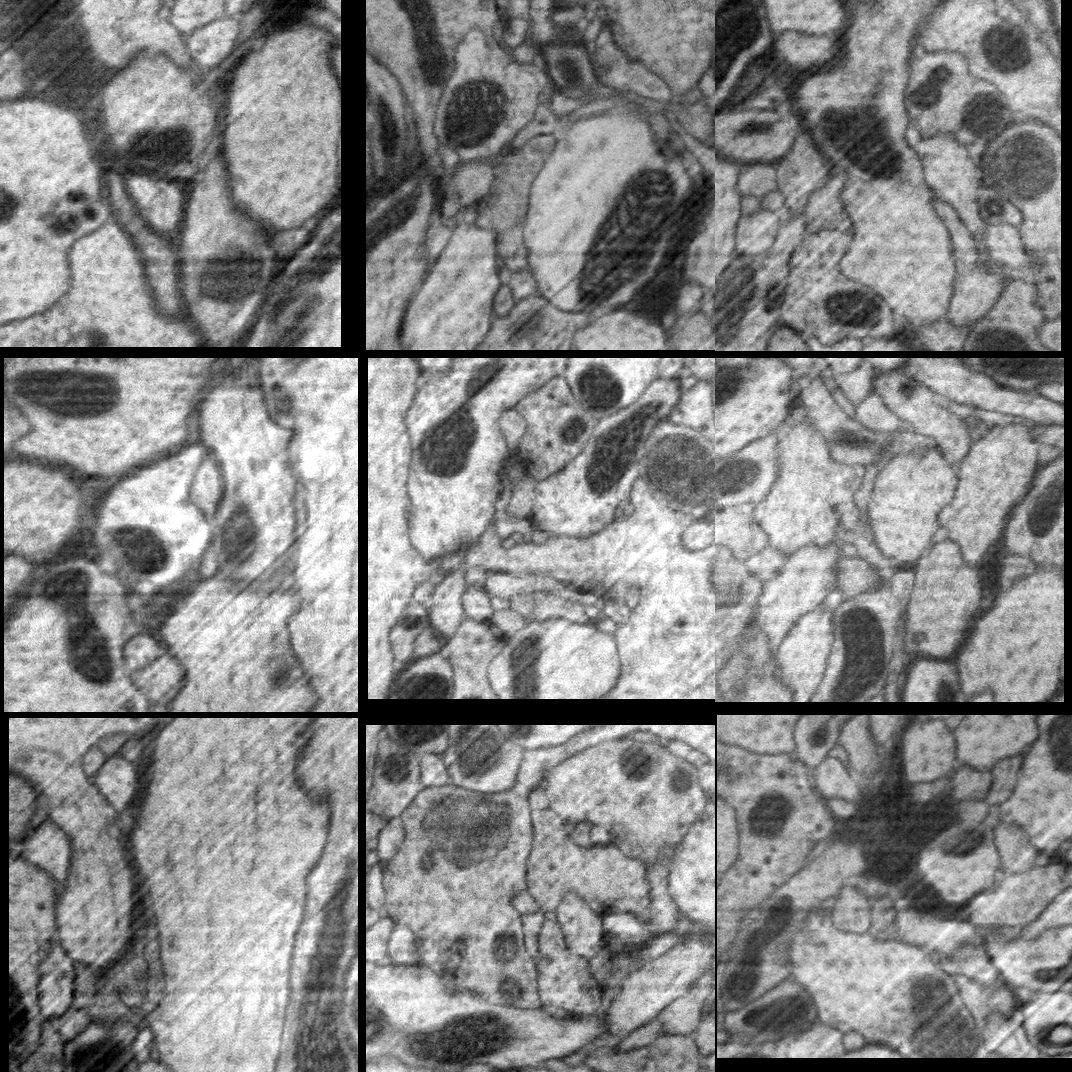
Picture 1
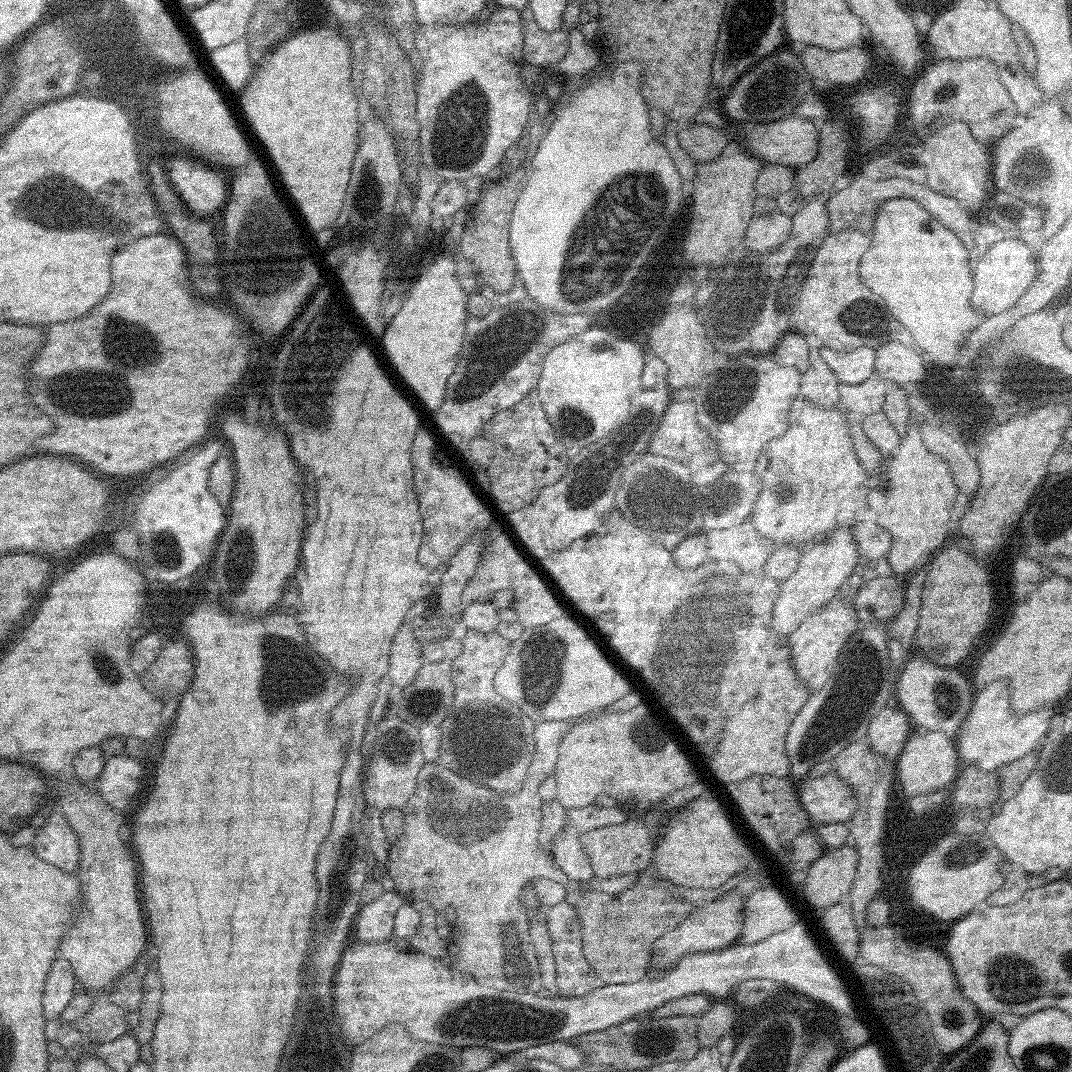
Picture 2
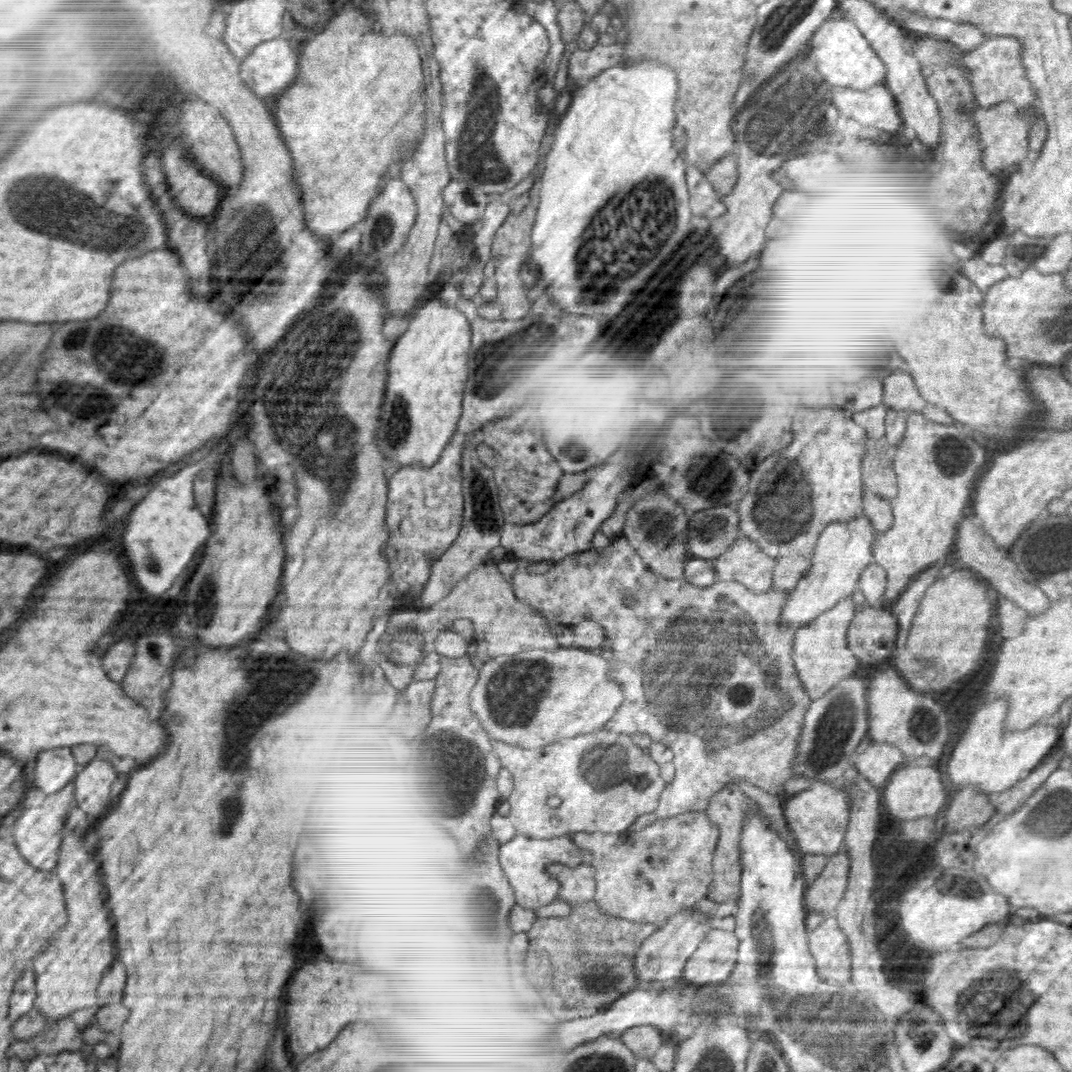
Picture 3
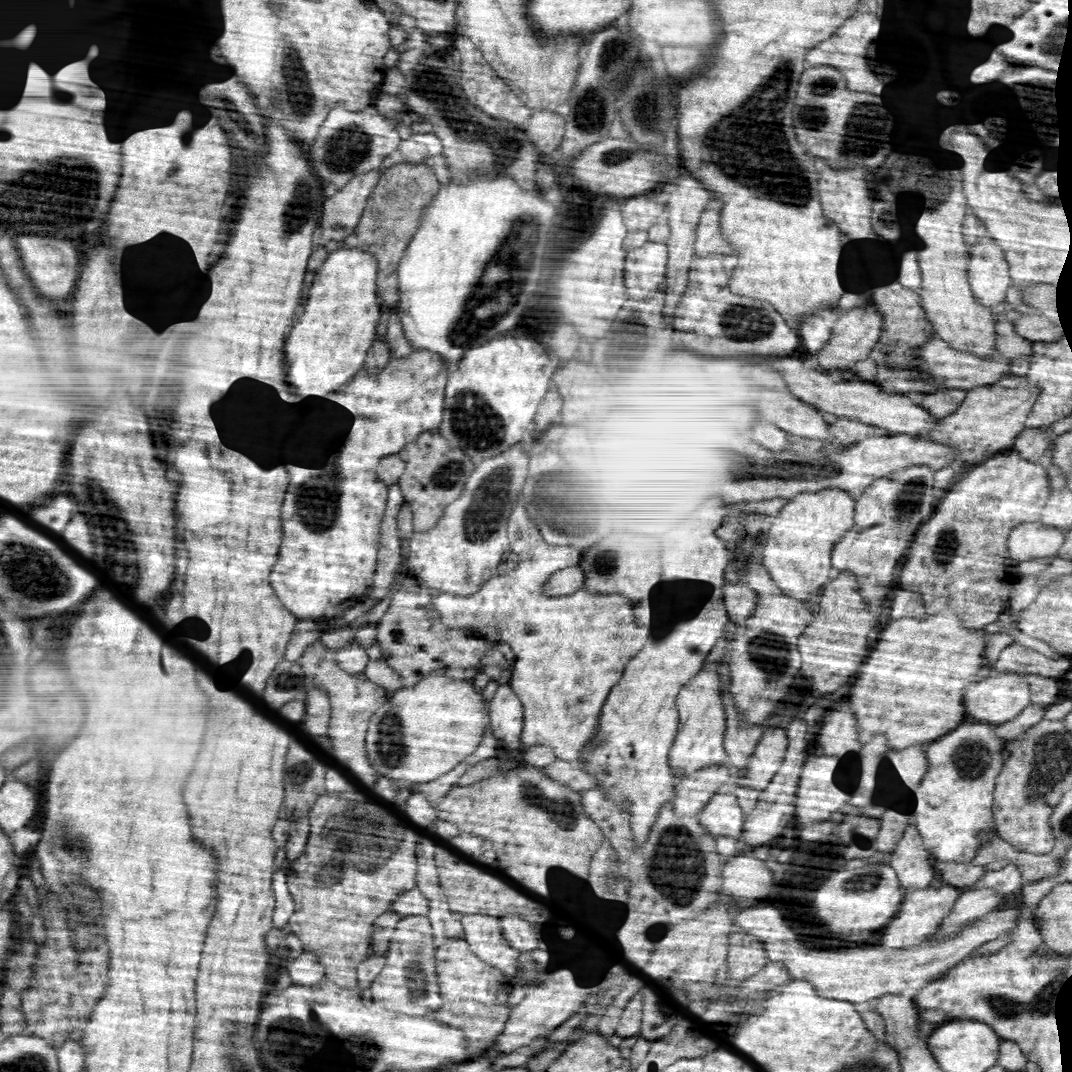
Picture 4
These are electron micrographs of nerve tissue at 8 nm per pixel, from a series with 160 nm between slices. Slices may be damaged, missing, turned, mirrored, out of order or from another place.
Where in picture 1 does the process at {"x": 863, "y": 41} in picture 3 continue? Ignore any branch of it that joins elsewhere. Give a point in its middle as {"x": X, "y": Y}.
{"x": 791, "y": 4}

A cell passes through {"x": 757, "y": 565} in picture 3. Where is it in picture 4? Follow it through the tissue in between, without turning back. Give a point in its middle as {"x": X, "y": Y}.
{"x": 630, "y": 563}

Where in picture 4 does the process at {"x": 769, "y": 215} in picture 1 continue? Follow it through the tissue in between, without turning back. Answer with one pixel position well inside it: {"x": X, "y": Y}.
{"x": 645, "y": 268}

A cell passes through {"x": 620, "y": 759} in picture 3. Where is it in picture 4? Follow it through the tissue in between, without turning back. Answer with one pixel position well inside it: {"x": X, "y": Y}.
{"x": 542, "y": 838}

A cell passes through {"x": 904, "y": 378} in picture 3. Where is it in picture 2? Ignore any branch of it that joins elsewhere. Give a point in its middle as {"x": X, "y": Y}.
{"x": 899, "y": 364}

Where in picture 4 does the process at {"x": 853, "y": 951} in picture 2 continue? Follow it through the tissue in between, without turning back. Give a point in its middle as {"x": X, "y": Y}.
{"x": 747, "y": 957}

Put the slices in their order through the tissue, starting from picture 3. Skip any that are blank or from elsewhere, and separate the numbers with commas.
3, 2, 1, 4

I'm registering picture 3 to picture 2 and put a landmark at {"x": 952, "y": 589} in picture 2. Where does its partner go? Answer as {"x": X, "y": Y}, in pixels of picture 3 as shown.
{"x": 936, "y": 632}

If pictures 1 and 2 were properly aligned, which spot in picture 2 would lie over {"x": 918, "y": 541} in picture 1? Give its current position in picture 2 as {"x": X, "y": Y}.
{"x": 921, "y": 558}

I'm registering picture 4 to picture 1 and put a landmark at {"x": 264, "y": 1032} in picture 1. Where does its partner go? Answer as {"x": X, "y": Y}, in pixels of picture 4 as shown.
{"x": 177, "y": 1056}

